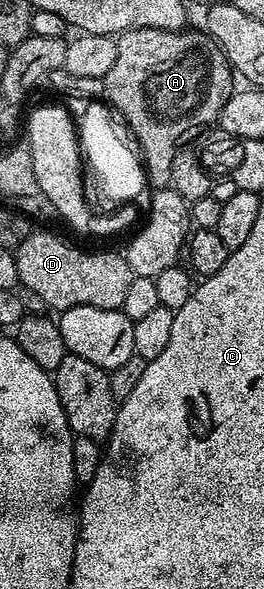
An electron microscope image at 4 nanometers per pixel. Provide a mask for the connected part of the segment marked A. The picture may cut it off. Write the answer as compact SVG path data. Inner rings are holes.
M132 27L122 32L117 36L116 62L112 64L112 69L108 69L104 80L105 102L130 122L129 134L141 154L147 184L154 189L169 188L172 161L183 150L185 143L182 142L189 135L196 134L205 123L213 119L215 122L216 117L221 116L222 106L230 99L235 86L230 61L221 50L201 51L194 44L193 37L186 34L182 31L165 31L159 27Z

